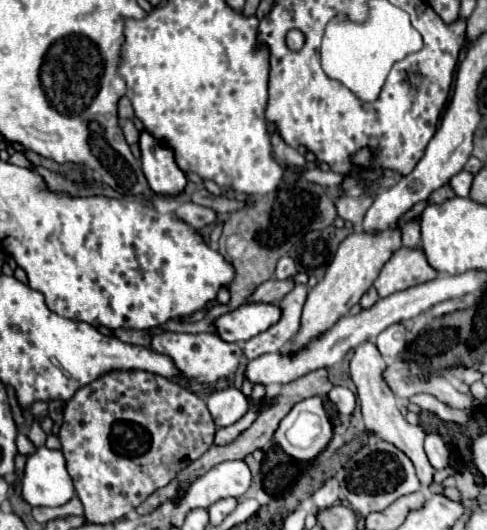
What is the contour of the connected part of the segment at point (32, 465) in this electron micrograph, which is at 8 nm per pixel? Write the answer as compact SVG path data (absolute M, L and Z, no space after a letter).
M38 447L26 461L20 483L22 499L32 507L58 507L74 495L62 451Z

